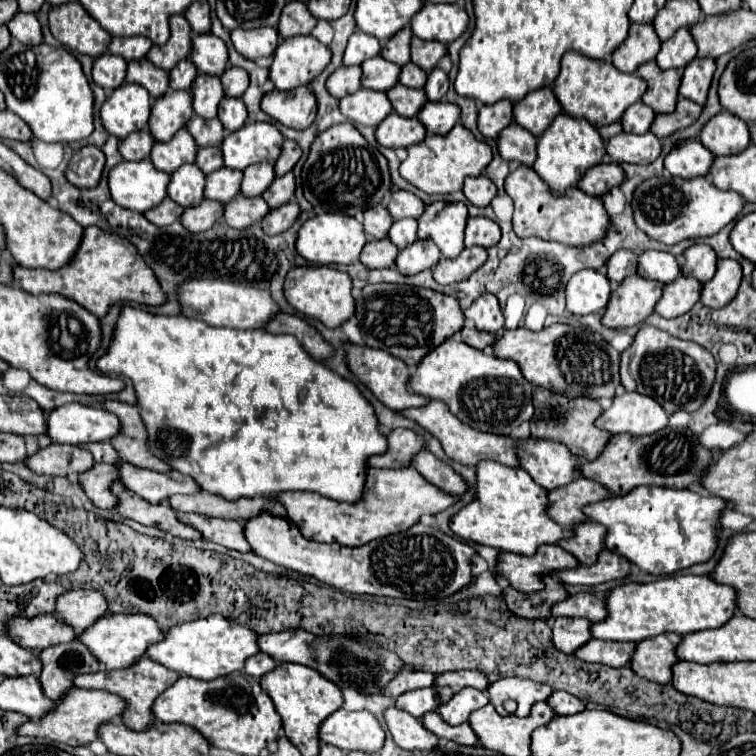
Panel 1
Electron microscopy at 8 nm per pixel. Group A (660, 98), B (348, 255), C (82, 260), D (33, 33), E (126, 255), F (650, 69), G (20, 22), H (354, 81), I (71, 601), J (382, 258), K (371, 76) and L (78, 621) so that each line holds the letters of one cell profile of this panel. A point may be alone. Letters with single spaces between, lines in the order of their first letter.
A F
B
C E
D G
H
I L
J
K

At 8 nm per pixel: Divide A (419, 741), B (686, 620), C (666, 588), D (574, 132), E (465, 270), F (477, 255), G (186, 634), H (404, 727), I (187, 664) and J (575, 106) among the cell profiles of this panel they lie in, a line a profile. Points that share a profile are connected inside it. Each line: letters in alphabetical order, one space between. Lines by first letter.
A H
B C
D
E F
G I
J

